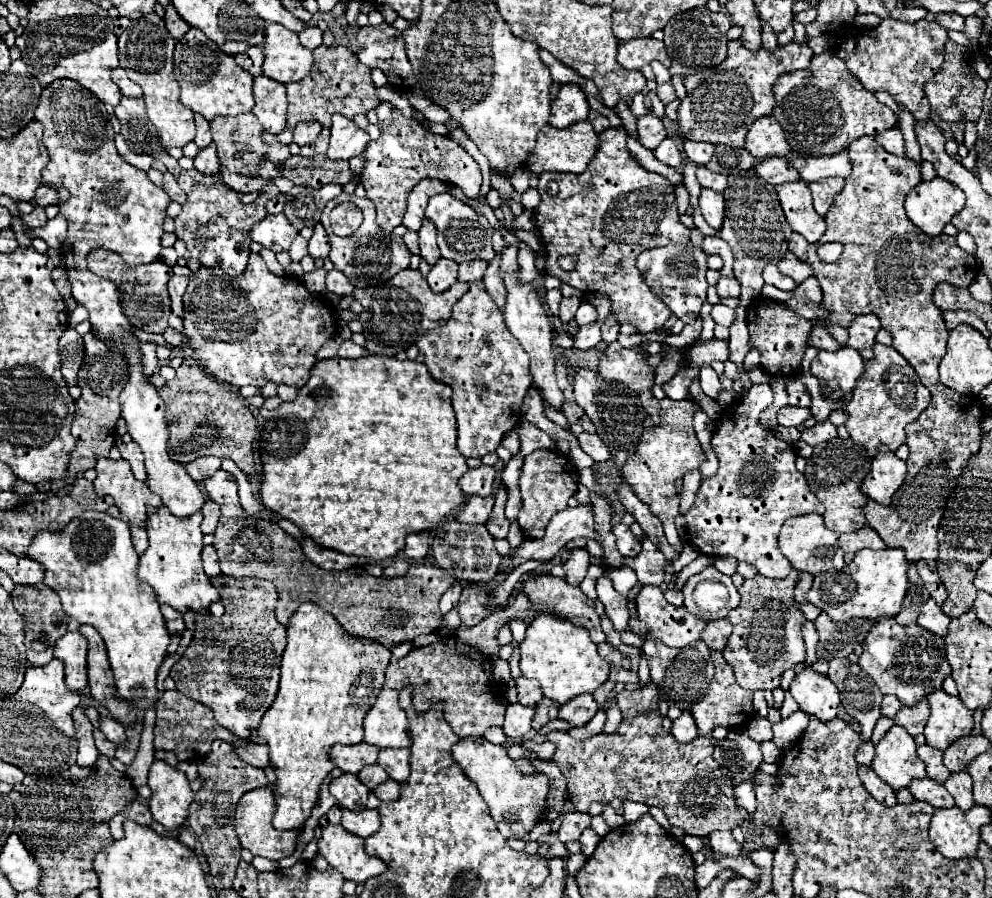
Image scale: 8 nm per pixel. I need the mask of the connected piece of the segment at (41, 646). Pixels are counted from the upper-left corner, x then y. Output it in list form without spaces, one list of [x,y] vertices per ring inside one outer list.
[[[33,584],[33,586],[15,586],[11,592],[13,606],[23,618],[27,620],[27,630],[25,630],[25,648],[27,648],[27,658],[31,666],[45,666],[49,660],[53,660],[53,646],[55,642],[67,632],[67,614],[61,608],[61,600],[51,590],[47,584]]]

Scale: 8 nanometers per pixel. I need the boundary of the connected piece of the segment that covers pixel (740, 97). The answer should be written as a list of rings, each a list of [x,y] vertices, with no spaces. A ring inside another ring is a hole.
[[[729,42],[729,56],[715,70],[705,70],[703,74],[691,74],[683,78],[687,96],[679,106],[679,124],[687,140],[699,140],[709,144],[727,144],[735,148],[745,148],[745,136],[751,122],[773,112],[773,82],[783,72],[803,70],[811,62],[811,48],[807,42],[789,42],[777,46],[773,52],[757,50],[751,54],[743,42]]]

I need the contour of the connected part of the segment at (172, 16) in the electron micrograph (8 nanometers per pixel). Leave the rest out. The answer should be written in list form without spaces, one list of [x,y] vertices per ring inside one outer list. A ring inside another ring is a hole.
[[[167,4],[167,6],[165,6],[165,16],[163,16],[163,20],[165,20],[165,26],[167,26],[167,30],[171,32],[171,36],[173,36],[175,40],[181,40],[181,38],[187,34],[187,30],[189,30],[189,24],[177,14],[177,10],[173,8],[173,4]]]

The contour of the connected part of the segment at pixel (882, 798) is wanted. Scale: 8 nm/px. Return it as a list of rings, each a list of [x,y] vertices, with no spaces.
[[[859,766],[859,780],[863,782],[865,790],[877,800],[881,802],[883,806],[895,806],[897,804],[897,798],[895,798],[895,792],[891,790],[891,786],[887,786],[885,782],[879,780],[879,776],[871,770],[871,768],[865,768],[865,766]]]

